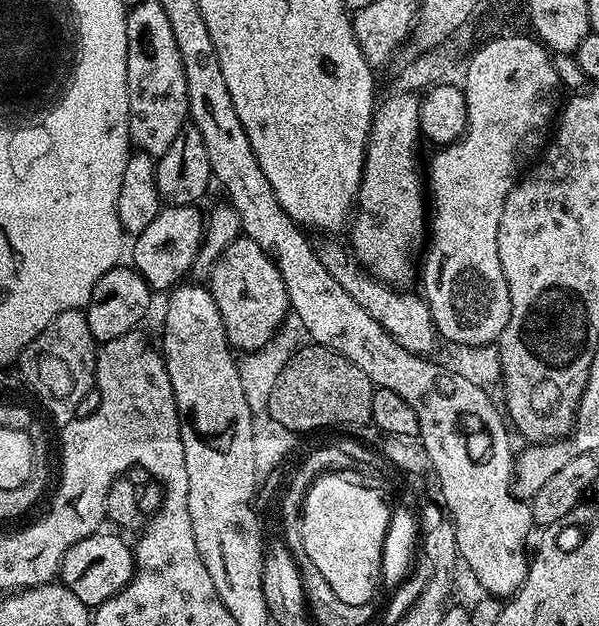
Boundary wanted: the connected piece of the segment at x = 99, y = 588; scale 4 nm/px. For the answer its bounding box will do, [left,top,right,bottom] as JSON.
[60,531,134,607]

